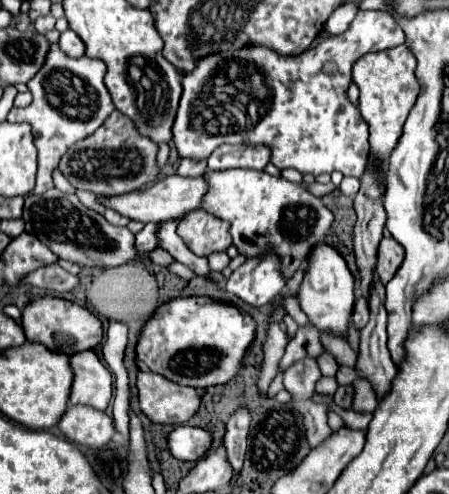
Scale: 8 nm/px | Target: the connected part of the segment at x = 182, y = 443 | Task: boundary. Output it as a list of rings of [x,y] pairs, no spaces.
[[[180,425],[168,435],[168,449],[180,461],[196,461],[210,447],[210,433],[200,427]]]

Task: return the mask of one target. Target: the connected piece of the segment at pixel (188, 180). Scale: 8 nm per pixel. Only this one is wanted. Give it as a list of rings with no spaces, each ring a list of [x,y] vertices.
[[[178,173],[168,175],[160,181],[156,181],[152,187],[146,187],[142,191],[134,191],[116,199],[102,199],[102,203],[106,207],[112,207],[116,211],[120,211],[122,215],[134,219],[134,221],[142,221],[142,223],[164,223],[170,219],[180,219],[182,215],[186,215],[188,211],[200,209],[200,203],[204,199],[208,191],[208,181],[204,175],[200,177],[182,177]]]

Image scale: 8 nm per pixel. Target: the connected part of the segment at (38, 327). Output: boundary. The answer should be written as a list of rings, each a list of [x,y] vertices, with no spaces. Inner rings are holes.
[[[46,295],[42,299],[28,303],[22,311],[20,325],[22,325],[28,341],[42,343],[48,349],[54,349],[64,355],[74,355],[78,351],[92,349],[102,341],[102,335],[104,335],[102,321],[96,315],[92,315],[88,309],[84,309],[68,299],[60,299],[60,297],[52,297],[52,295]]]

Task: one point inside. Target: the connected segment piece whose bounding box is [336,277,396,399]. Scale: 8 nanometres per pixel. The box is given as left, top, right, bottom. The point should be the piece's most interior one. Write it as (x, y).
(374, 362)

